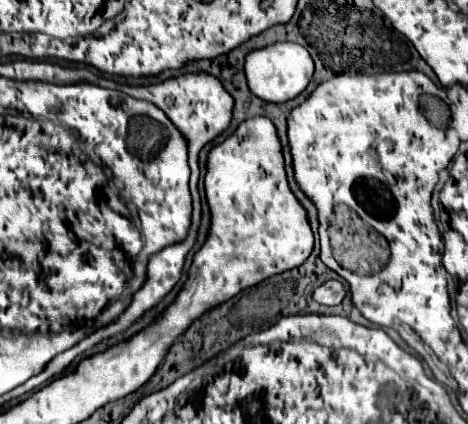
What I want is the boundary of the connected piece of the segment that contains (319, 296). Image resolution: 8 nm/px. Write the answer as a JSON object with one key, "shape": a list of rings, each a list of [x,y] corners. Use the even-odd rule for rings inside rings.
{"shape":[[[328,280],[314,290],[314,300],[318,304],[328,304],[328,306],[342,304],[344,296],[346,296],[346,286],[340,280]]]}

